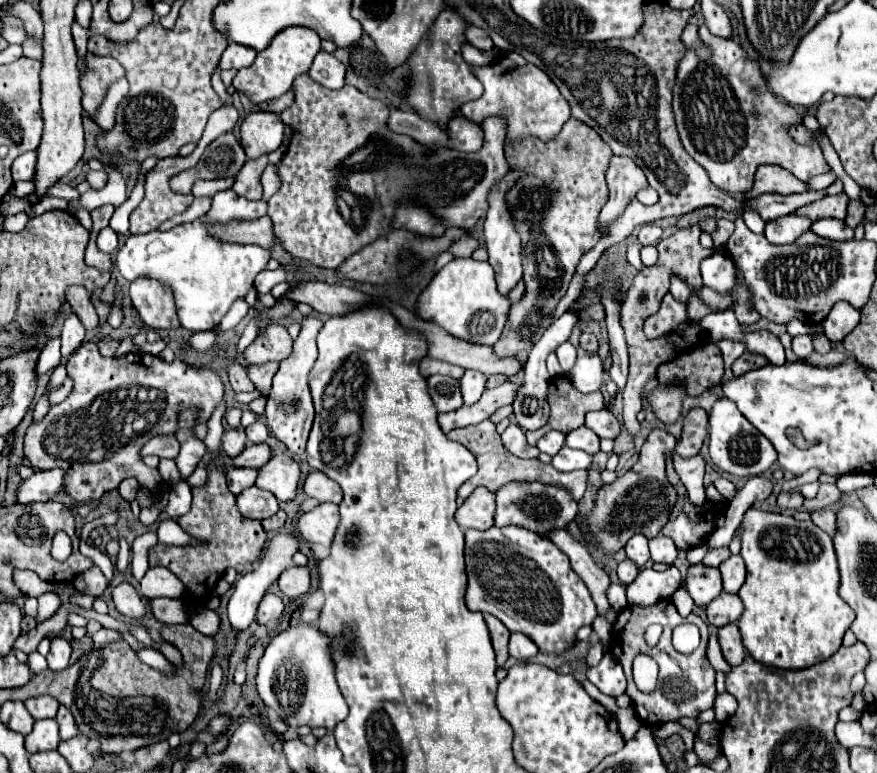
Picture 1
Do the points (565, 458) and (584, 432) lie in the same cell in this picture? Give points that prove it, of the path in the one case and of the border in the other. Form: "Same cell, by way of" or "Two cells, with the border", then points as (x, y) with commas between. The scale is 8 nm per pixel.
Two cells, with the border (565, 444), (568, 447), (571, 447), (572, 449), (581, 449), (582, 451), (588, 453), (588, 455), (592, 456)

